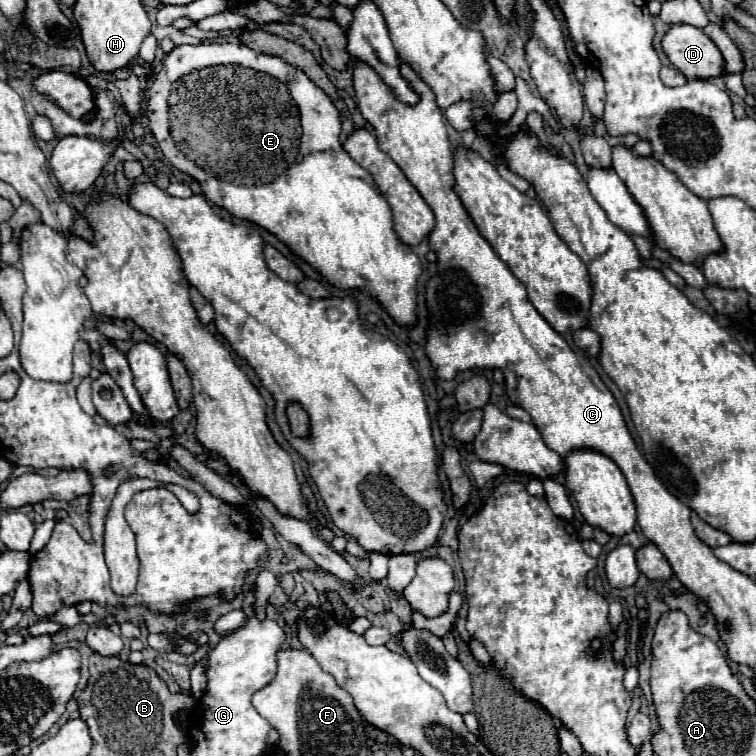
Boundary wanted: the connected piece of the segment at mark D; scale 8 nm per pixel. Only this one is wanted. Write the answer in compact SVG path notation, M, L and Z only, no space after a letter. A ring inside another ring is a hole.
M671 26L663 38L663 50L687 80L709 80L725 74L723 54L715 42L695 26Z

